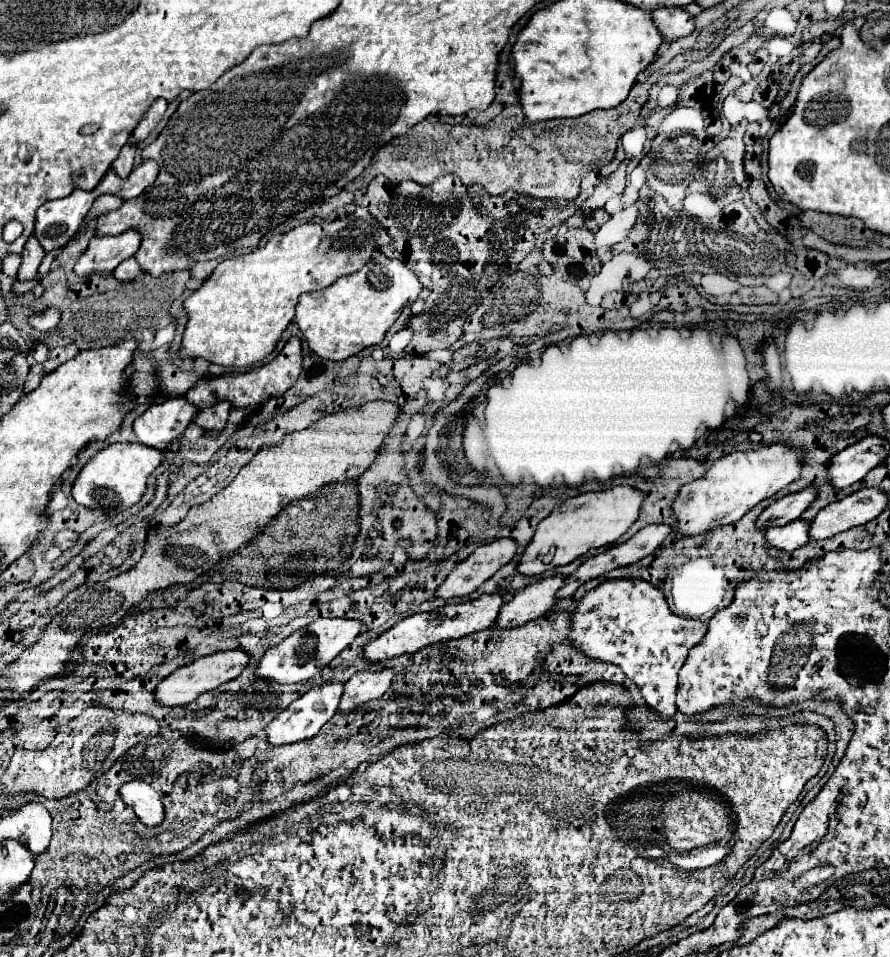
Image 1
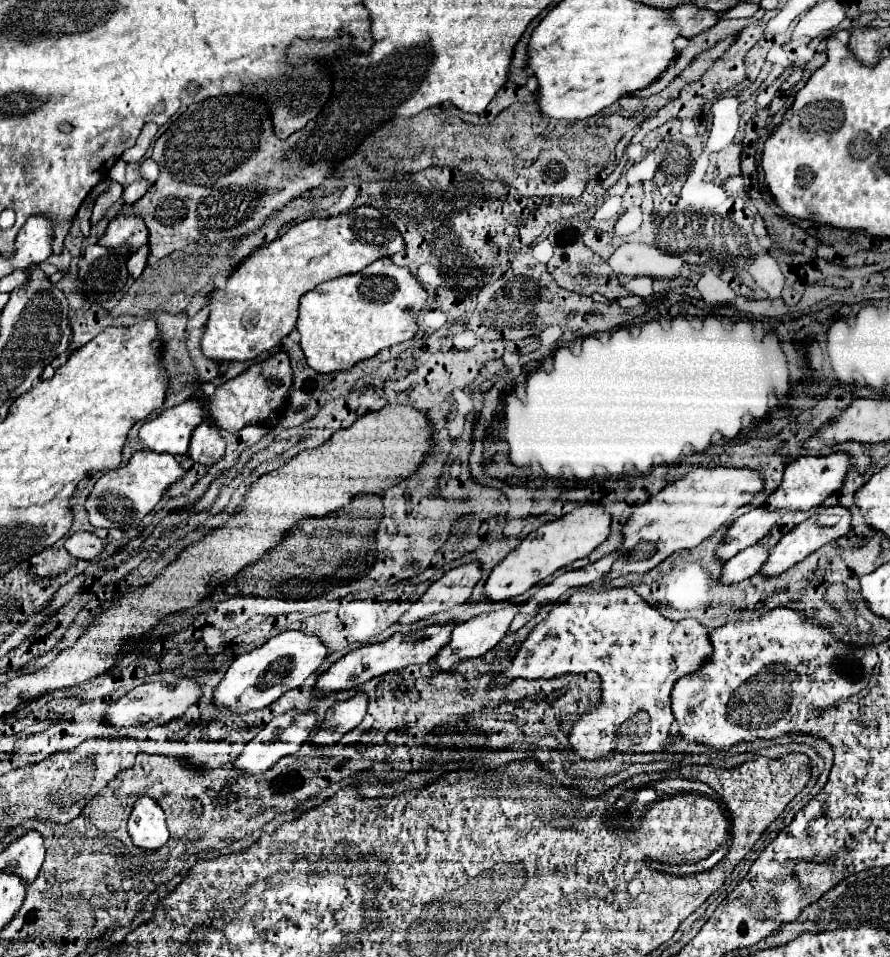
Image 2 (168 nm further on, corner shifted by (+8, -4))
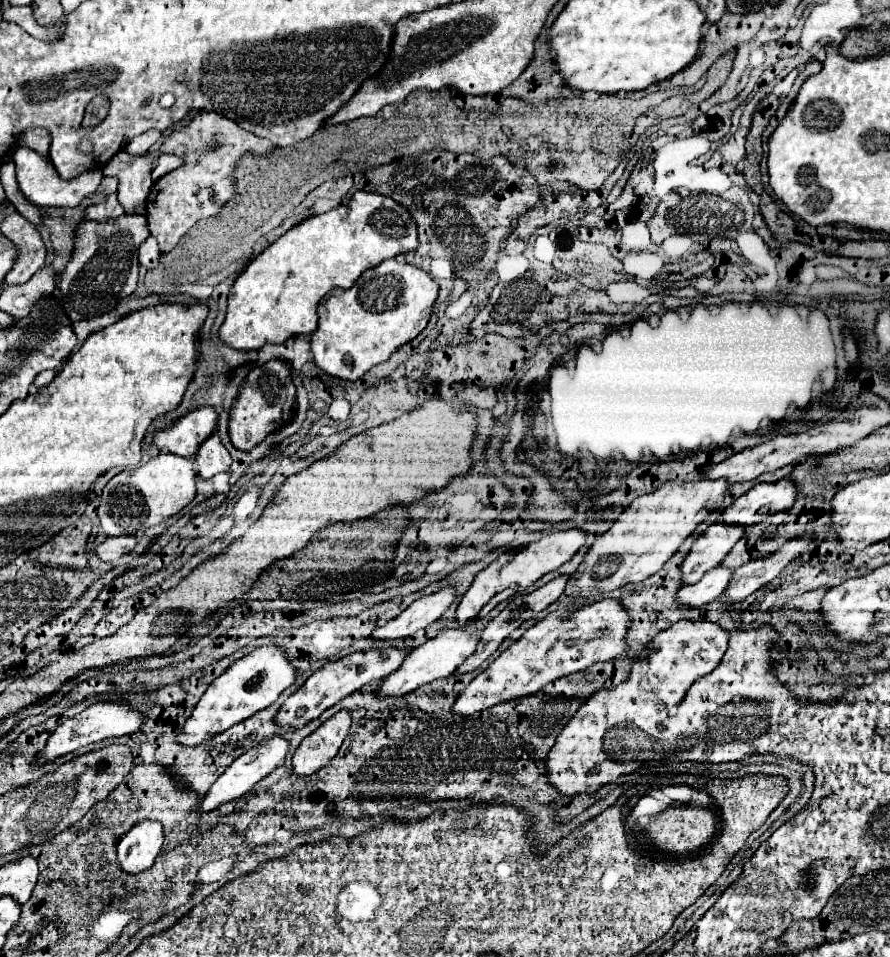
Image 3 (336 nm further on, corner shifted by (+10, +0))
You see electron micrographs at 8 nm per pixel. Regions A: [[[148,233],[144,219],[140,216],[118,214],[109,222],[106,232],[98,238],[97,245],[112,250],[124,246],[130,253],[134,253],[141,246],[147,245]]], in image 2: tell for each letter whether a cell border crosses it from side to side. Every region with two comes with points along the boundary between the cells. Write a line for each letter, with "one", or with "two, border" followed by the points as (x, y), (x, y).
A: one

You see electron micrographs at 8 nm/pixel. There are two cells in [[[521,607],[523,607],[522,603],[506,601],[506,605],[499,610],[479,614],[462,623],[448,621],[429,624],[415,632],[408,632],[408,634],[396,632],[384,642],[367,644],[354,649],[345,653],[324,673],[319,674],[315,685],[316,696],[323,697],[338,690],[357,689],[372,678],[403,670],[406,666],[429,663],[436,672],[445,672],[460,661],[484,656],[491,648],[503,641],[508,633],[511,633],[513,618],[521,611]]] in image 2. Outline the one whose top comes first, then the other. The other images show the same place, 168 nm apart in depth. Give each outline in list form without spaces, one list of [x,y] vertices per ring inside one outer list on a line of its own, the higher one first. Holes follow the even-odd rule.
[[[506,601],[506,605],[499,610],[493,610],[485,614],[479,614],[459,623],[452,631],[451,639],[447,646],[441,647],[437,655],[430,659],[429,665],[436,672],[445,672],[457,665],[460,661],[467,661],[476,657],[484,656],[491,648],[497,646],[500,641],[505,639],[508,633],[511,633],[513,618],[521,611],[523,604]]]
[[[448,621],[429,624],[415,632],[408,632],[408,634],[396,632],[384,642],[367,644],[345,653],[328,670],[319,674],[320,676],[317,678],[315,685],[316,696],[323,697],[338,690],[357,689],[357,687],[364,685],[364,682],[387,675],[388,672],[403,670],[406,666],[430,663],[430,659],[437,655],[437,651],[449,644],[452,631],[458,624],[459,622]]]

